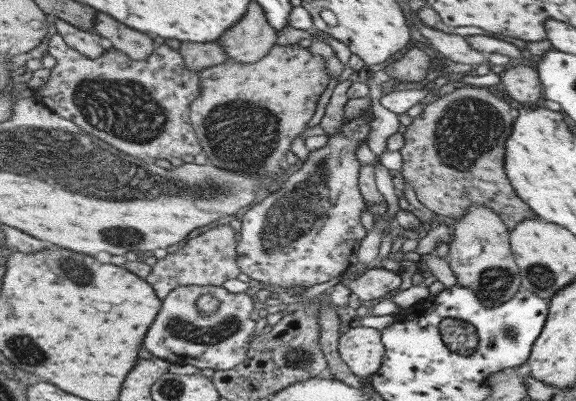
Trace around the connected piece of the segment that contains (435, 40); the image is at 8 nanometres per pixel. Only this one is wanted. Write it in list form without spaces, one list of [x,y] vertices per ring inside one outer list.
[[[418,16],[414,18],[414,23],[416,23],[418,31],[434,48],[442,53],[447,60],[463,65],[464,69],[485,63],[490,68],[489,72],[498,74],[509,68],[509,64],[494,65],[490,63],[486,55],[468,47],[463,36],[452,33],[448,34],[440,29],[428,26],[424,21],[421,21],[421,18]]]

